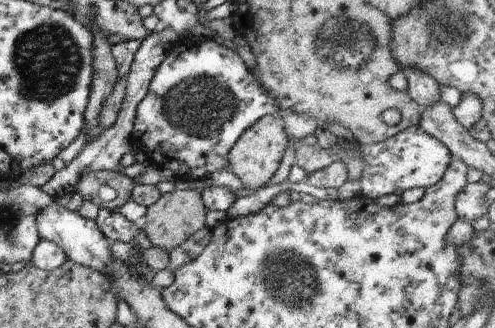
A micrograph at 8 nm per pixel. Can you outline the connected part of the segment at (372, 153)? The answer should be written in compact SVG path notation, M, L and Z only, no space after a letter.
M409 125L397 134L370 145L353 143L355 150L363 158L362 172L359 178L360 194L374 201L383 194L391 194L397 188L427 188L435 184L449 166L451 156L448 148L436 138L429 136L419 126Z

